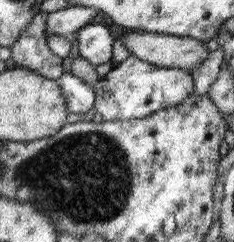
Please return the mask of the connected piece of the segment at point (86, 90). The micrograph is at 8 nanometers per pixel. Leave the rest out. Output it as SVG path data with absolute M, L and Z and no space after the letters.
M64 72L57 79L57 82L63 91L62 95L66 97L69 111L74 113L77 118L96 107L96 92L93 86L83 79L72 75L70 72Z

